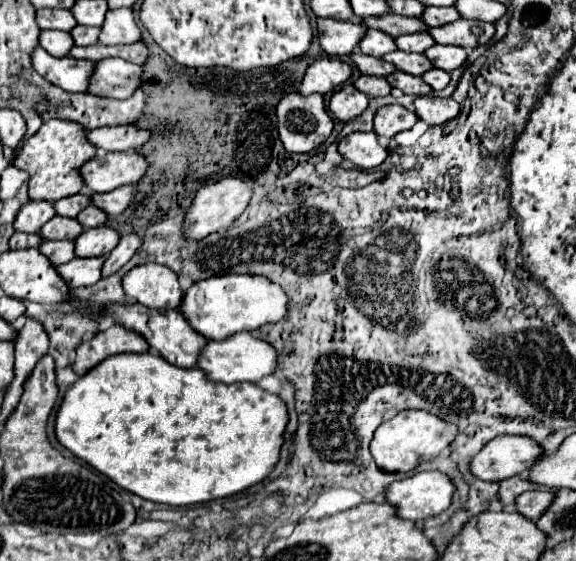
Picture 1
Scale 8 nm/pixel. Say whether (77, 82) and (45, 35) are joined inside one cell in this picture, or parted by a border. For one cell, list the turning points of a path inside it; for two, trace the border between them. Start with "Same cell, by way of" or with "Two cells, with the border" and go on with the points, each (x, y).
Two cells, with the border (40, 47), (44, 48), (44, 50), (46, 50), (48, 54), (51, 54), (56, 58), (63, 58), (69, 55)

